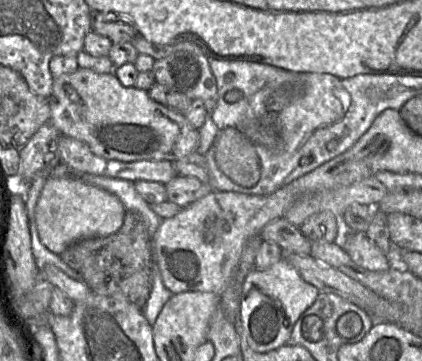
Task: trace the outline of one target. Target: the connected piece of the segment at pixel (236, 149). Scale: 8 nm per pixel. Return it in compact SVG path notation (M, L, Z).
M237 128L222 129L214 140L214 155L219 169L235 183L254 186L260 178L260 160L254 143Z

